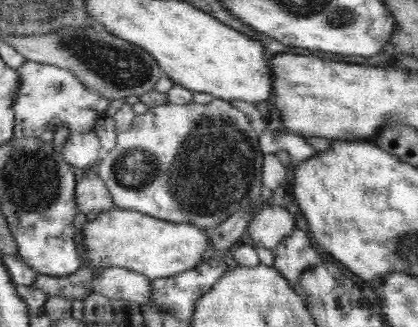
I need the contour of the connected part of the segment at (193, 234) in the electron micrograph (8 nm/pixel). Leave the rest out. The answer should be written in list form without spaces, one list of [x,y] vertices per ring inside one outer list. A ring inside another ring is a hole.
[[[114,208],[106,213],[98,214],[97,218],[87,221],[82,228],[82,245],[85,247],[85,257],[94,270],[107,267],[124,267],[142,273],[151,280],[170,277],[183,271],[195,268],[202,263],[202,253],[211,247],[210,238],[204,229],[198,229],[190,223],[170,223],[156,219],[151,215],[136,210],[123,210]]]

